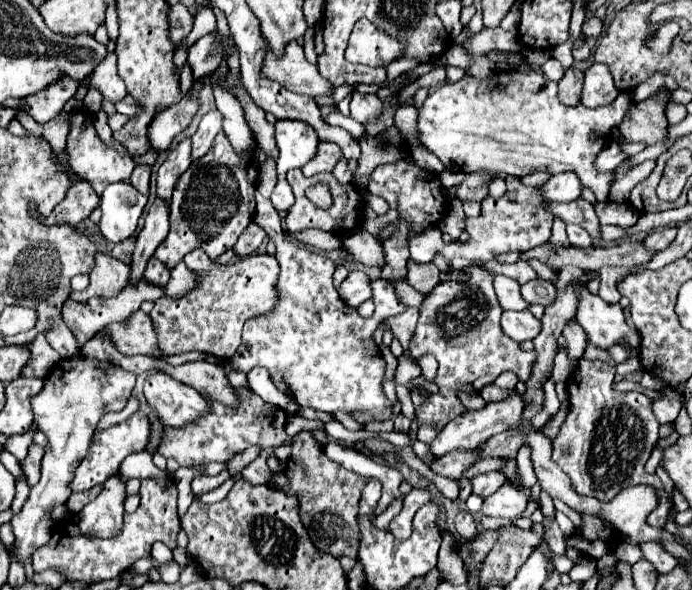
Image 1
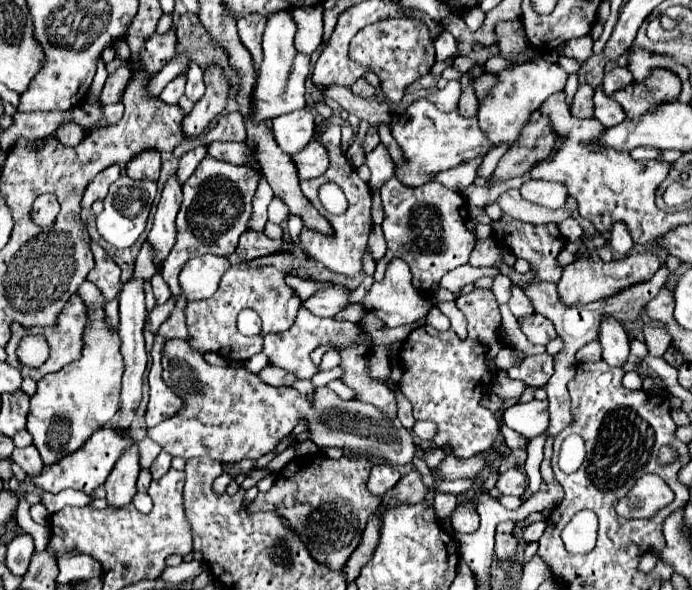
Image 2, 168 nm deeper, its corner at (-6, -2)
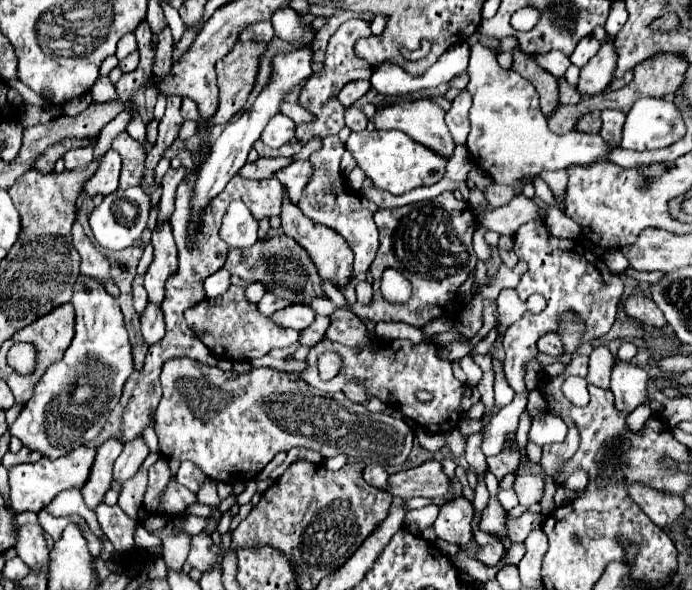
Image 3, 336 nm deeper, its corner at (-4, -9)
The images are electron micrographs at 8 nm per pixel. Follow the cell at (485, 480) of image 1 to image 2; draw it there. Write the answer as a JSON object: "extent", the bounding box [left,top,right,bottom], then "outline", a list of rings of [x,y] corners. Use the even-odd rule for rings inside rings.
{"extent":[497,469,527,497],"outline":[[[509,469],[505,473],[499,475],[499,481],[497,481],[497,489],[503,493],[503,495],[515,495],[515,497],[521,497],[527,489],[527,477],[519,471],[519,469]]]}

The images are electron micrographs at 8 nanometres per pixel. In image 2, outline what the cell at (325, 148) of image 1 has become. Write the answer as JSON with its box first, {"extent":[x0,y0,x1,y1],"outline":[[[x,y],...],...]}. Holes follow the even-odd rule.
{"extent":[291,141,329,179],"outline":[[[311,141],[303,151],[299,151],[299,155],[293,155],[291,159],[295,163],[299,179],[321,177],[329,165],[327,151],[319,141]]]}

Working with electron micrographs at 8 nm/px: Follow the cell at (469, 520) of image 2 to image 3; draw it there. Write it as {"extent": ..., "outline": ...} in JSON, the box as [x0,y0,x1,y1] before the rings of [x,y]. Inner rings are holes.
{"extent":[435,498,473,546],"outline":[[[457,498],[445,504],[435,520],[435,534],[447,542],[455,542],[459,546],[467,546],[473,538],[471,532],[473,506],[467,498]]]}

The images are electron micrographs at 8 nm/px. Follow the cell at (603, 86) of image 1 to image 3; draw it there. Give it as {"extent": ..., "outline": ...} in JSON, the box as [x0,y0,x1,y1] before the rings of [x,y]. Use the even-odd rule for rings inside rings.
{"extent":[601,110,625,142],"outline":[[[603,110],[601,112],[601,136],[605,138],[605,142],[617,142],[617,138],[621,138],[621,128],[625,122],[625,112],[621,110]]]}

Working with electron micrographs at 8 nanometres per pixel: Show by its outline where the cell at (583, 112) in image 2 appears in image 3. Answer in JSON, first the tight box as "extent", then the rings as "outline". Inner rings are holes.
{"extent":[575,112,601,132],"outline":[[[589,112],[585,116],[581,116],[575,124],[575,130],[577,132],[599,132],[601,130],[601,118],[599,118],[599,112]]]}

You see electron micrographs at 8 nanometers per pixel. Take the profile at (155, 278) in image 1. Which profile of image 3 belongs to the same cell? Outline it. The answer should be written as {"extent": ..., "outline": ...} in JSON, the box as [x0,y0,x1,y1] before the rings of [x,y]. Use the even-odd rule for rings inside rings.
{"extent":[141,302,165,344],"outline":[[[149,302],[145,312],[141,314],[141,332],[147,344],[155,344],[165,334],[165,316],[161,312],[159,304]]]}

